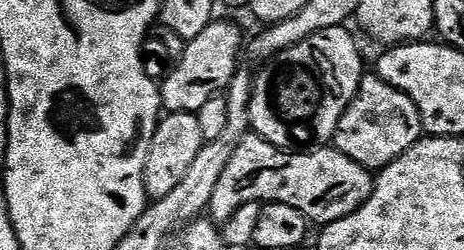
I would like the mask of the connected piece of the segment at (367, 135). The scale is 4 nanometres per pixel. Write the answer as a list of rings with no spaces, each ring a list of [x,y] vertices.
[[[366,73],[360,81],[356,97],[346,106],[344,117],[340,117],[333,146],[344,153],[344,157],[352,157],[352,161],[360,165],[381,169],[412,149],[412,145],[416,145],[423,135],[420,113],[414,102],[400,93],[400,89],[378,78],[377,74]]]

